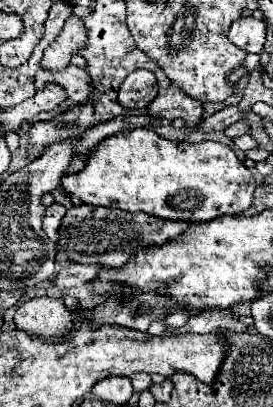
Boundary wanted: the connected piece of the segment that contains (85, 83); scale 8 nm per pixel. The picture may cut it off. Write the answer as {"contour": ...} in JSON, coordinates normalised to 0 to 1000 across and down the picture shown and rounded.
{"contour":[[[245,162],[223,177],[172,177],[172,172],[136,172],[128,182],[128,211],[136,221],[150,221],[172,201],[216,206],[238,216],[245,236],[275,251],[275,256],[311,256],[333,236],[341,236],[341,206],[326,197],[319,172],[289,167],[289,162]]]}

